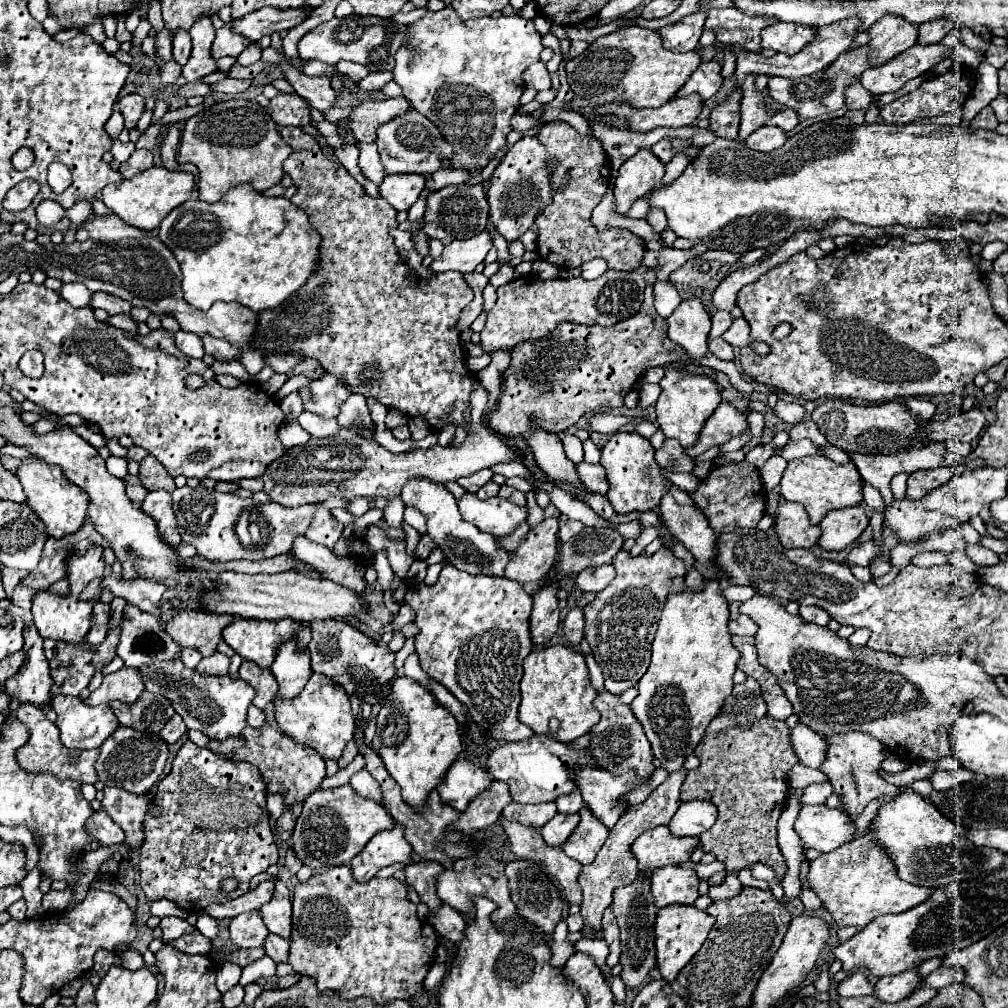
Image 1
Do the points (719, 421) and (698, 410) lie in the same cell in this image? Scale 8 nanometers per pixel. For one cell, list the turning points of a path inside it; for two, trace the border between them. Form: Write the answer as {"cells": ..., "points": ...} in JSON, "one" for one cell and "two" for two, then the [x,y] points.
{"cells":"two","points":[[685,449],[695,445],[700,432],[704,429],[706,420],[723,401]]}

